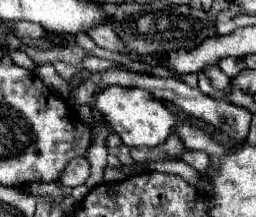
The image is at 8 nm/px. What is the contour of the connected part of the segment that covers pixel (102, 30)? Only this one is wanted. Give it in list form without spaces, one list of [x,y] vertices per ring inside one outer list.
[[[96,26],[96,28],[92,28],[92,30],[88,30],[86,32],[100,48],[106,48],[106,50],[114,50],[114,52],[126,52],[126,48],[124,48],[124,44],[120,42],[120,38],[114,34],[114,30],[110,28],[110,26]]]

